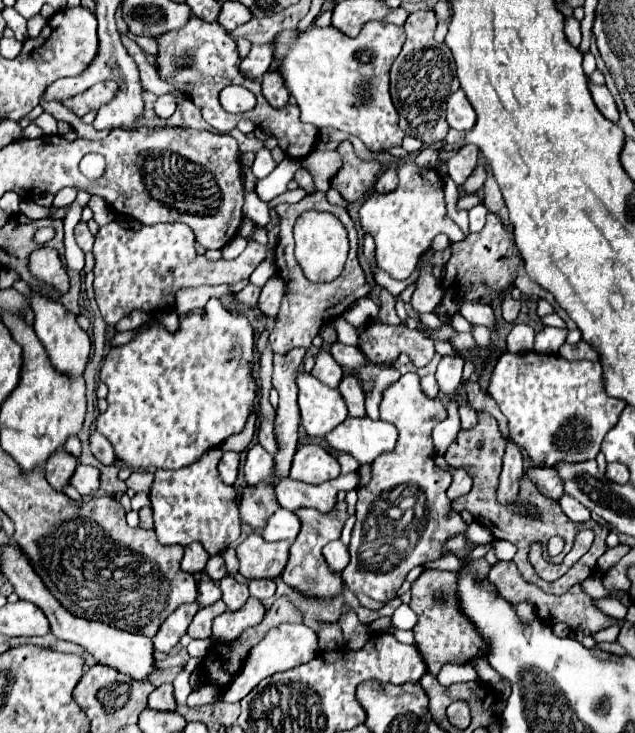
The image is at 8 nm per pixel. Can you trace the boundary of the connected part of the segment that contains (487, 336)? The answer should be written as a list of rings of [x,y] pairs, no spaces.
[[[473,325],[471,331],[477,345],[481,348],[491,348],[491,330],[485,326]]]

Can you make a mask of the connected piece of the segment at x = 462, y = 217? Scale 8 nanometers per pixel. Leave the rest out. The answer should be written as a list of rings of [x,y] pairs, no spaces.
[[[449,177],[445,179],[444,183],[444,195],[445,195],[445,202],[447,208],[448,216],[453,219],[461,230],[468,235],[470,233],[469,230],[469,218],[468,218],[468,211],[466,210],[459,210],[456,205],[454,205],[454,190],[452,190],[452,185],[456,185],[453,180]]]

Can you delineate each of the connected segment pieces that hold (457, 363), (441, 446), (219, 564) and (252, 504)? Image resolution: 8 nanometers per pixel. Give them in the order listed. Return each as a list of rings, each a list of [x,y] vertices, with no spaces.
[[[443,356],[435,372],[439,390],[445,396],[455,396],[463,384],[463,358],[461,356]]]
[[[457,396],[451,398],[447,407],[448,417],[441,424],[435,426],[433,440],[435,440],[435,450],[439,456],[445,456],[447,448],[457,440],[457,434],[461,432],[461,420],[457,406]]]
[[[211,556],[207,566],[205,566],[205,572],[209,574],[209,578],[213,578],[215,582],[219,582],[223,576],[227,576],[225,572],[225,562],[221,556]]]
[[[257,484],[247,486],[243,492],[243,498],[239,502],[239,516],[241,522],[249,524],[255,532],[261,532],[267,524],[267,518],[279,510],[279,504],[275,502],[271,484]]]

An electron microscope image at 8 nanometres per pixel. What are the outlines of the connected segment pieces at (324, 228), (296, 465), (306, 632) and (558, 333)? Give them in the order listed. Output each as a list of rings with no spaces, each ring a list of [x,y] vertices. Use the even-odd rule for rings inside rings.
[[[309,210],[304,212],[295,223],[295,258],[303,266],[303,272],[313,282],[331,282],[335,280],[345,266],[347,260],[347,230],[333,214],[315,212]]]
[[[319,444],[299,446],[293,456],[291,478],[307,484],[323,484],[341,474],[339,462]]]
[[[281,624],[277,628],[271,628],[265,638],[255,644],[247,656],[247,662],[243,664],[243,670],[231,680],[231,686],[227,686],[227,690],[223,690],[221,700],[225,702],[239,702],[241,698],[245,698],[245,694],[249,694],[263,678],[275,674],[275,672],[285,672],[291,670],[299,664],[309,662],[311,658],[315,658],[319,654],[319,646],[317,646],[317,634],[305,626],[305,624]]]
[[[543,328],[535,336],[535,352],[539,354],[557,354],[557,350],[567,340],[567,328]]]

